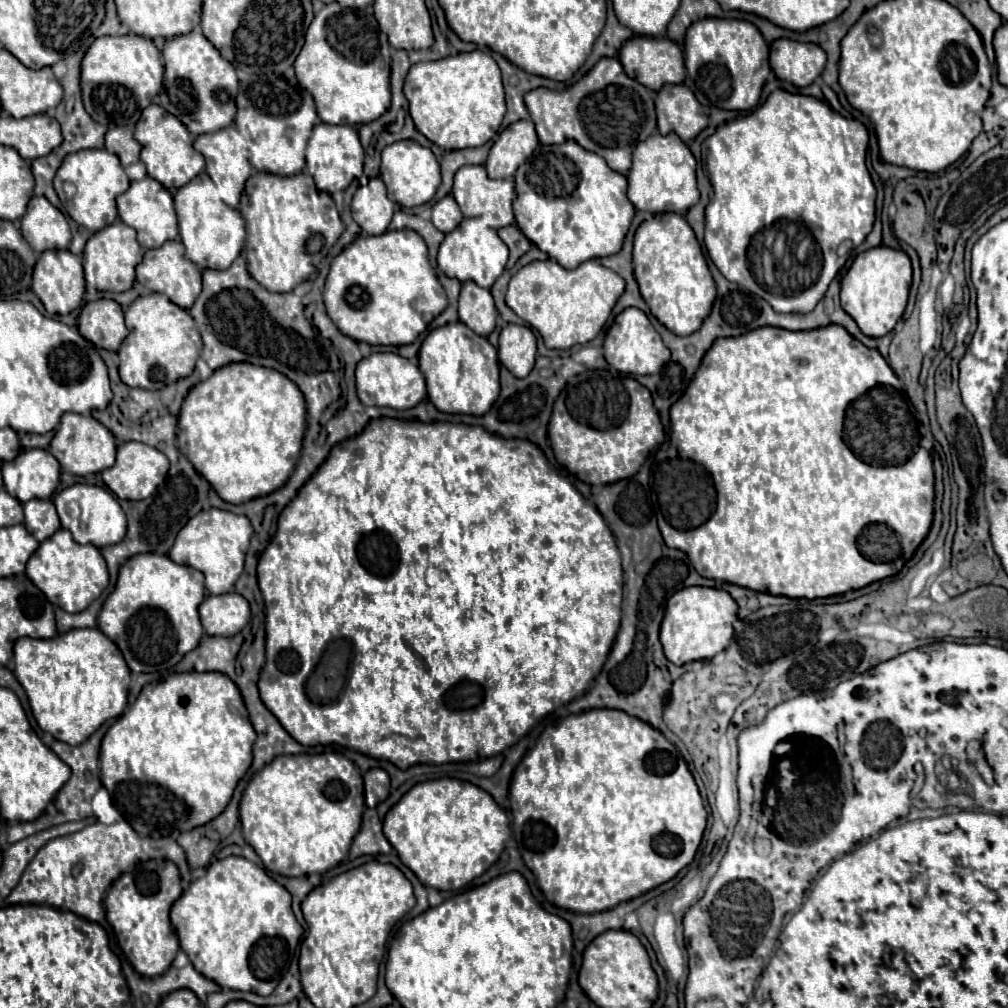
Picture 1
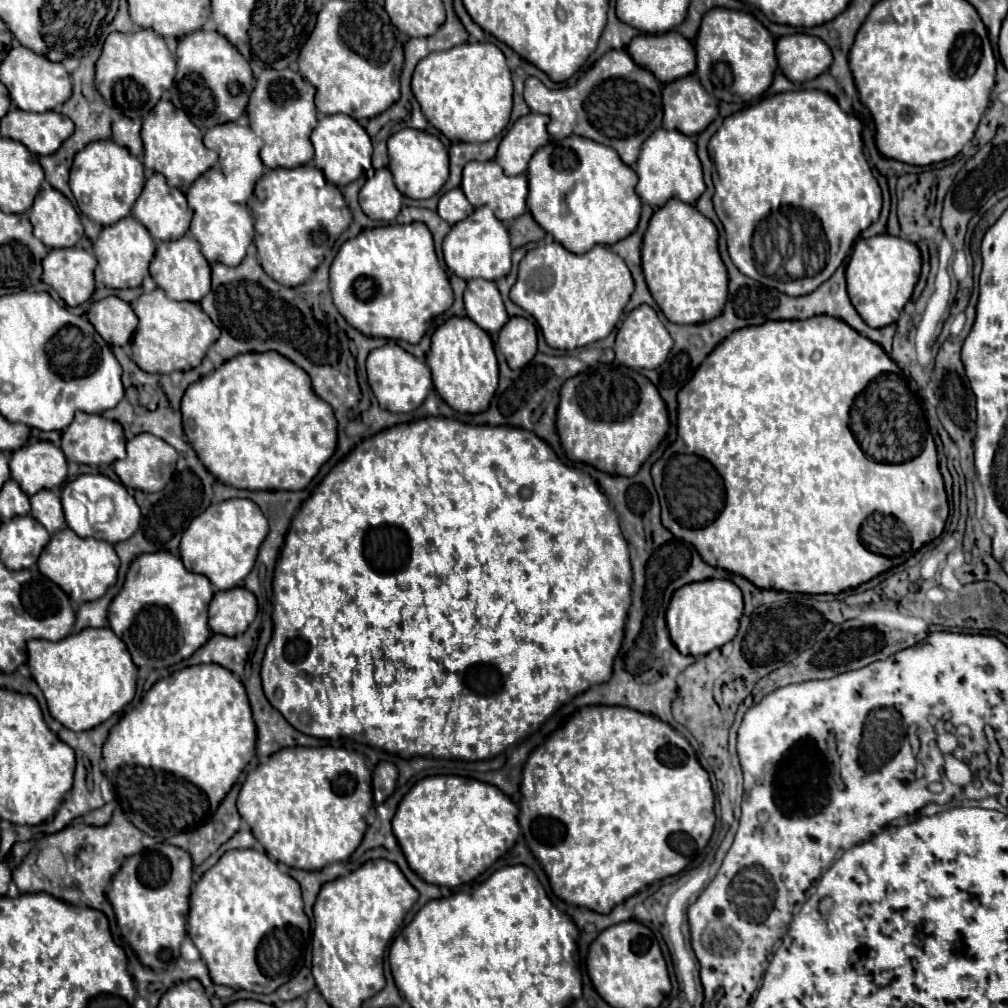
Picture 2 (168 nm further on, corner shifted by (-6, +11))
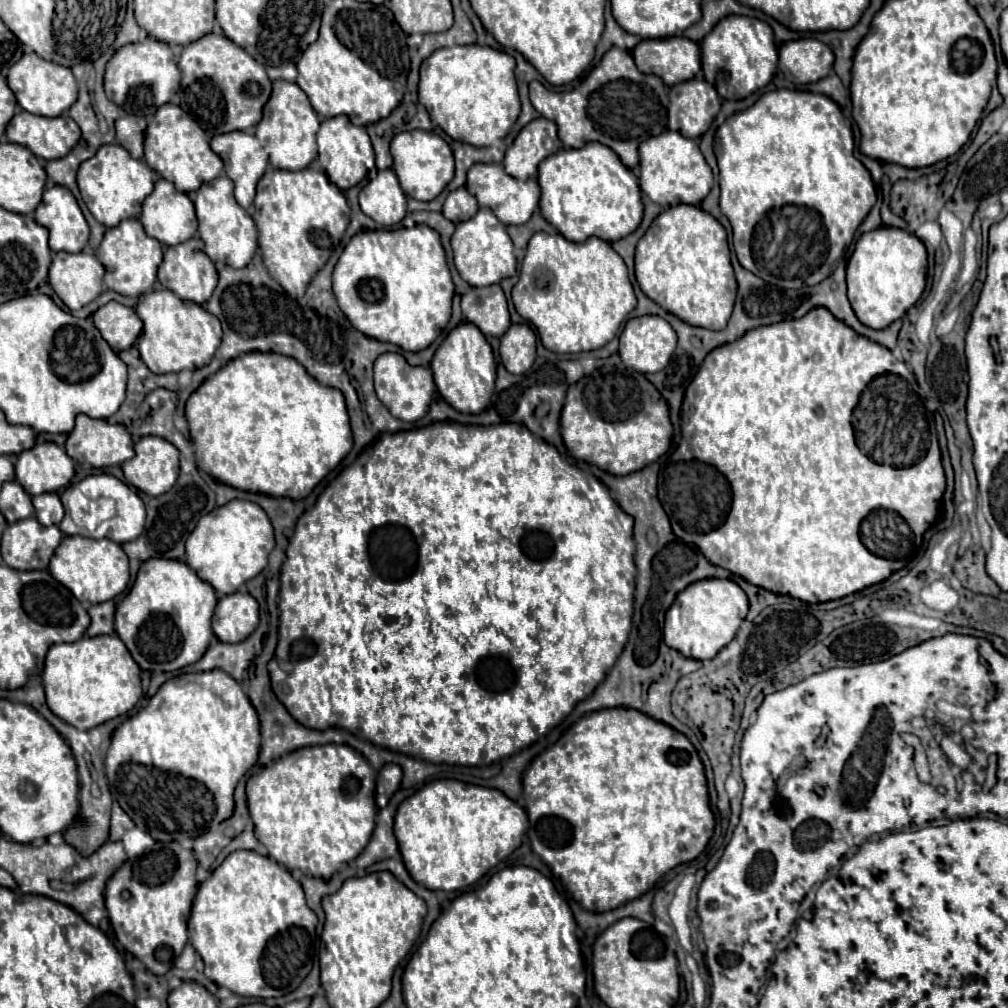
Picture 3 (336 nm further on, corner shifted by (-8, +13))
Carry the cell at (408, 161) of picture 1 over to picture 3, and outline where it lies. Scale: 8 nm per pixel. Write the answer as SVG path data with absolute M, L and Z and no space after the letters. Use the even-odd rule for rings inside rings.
M418 129L418 131L398 133L390 143L390 153L394 157L392 169L398 175L398 181L402 183L406 195L412 199L432 201L454 177L454 159L450 145L442 137L430 131Z

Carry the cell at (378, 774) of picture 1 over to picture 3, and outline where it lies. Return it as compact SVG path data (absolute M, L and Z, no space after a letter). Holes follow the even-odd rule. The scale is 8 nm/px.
M385 765L380 771L376 781L376 797L378 797L378 807L384 807L388 799L392 797L401 785L403 771L398 765Z

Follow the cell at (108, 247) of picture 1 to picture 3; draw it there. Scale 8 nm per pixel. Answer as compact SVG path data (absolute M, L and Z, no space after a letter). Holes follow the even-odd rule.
M124 219L118 227L112 227L104 233L96 257L106 269L102 279L107 289L112 289L120 295L138 297L150 291L156 281L156 269L162 263L162 245L154 237L146 235L138 219Z

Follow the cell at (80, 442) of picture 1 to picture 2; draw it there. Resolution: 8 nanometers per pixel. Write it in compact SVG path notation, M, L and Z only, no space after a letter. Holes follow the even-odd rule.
M76 413L70 427L62 431L62 451L68 461L84 463L84 465L110 465L118 459L126 457L126 437L116 421L108 421L102 415L88 415L88 413Z

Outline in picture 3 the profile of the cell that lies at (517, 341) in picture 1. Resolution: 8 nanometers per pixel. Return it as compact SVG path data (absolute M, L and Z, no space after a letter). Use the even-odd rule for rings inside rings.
M510 325L506 335L500 337L500 357L504 367L520 375L536 359L536 335L530 325Z

